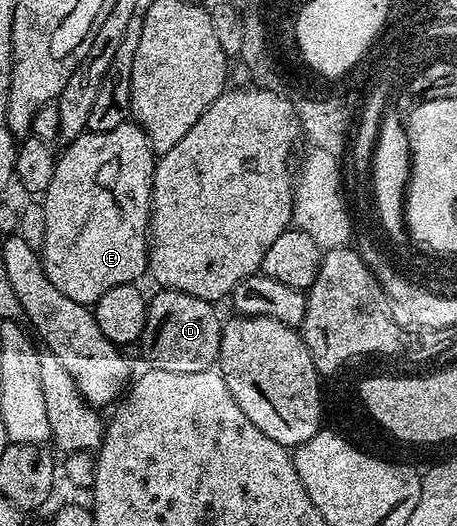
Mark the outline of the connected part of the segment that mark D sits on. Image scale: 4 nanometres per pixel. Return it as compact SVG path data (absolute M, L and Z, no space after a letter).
M166 288L150 295L141 339L142 361L161 372L205 372L218 363L223 322L212 303Z

